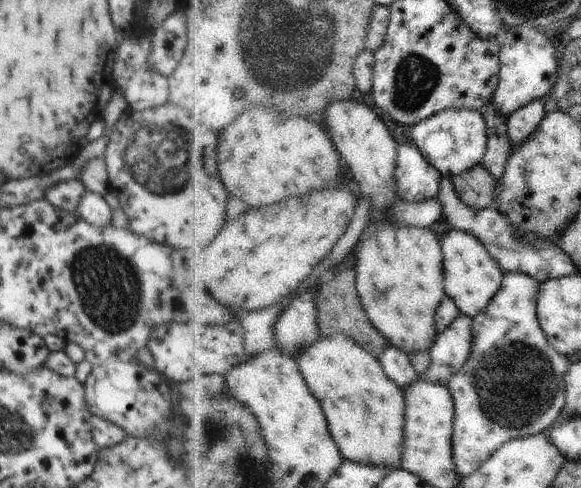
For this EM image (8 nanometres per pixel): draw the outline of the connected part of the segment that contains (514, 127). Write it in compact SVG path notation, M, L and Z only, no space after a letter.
M536 100L509 117L508 135L514 152L517 152L538 131L548 114L546 100Z

